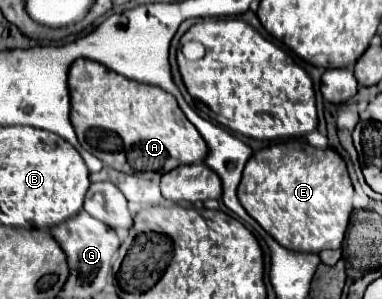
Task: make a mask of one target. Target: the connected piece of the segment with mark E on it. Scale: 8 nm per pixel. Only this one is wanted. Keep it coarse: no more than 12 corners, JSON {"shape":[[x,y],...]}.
{"shape":[[334,149],[250,157],[238,193],[282,247],[342,247],[354,187]]}

